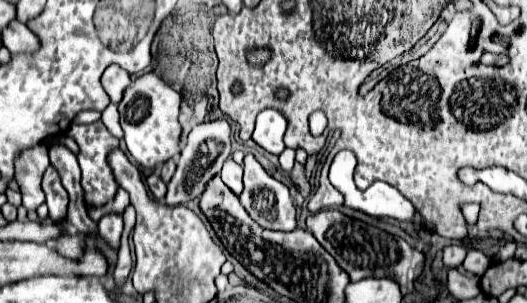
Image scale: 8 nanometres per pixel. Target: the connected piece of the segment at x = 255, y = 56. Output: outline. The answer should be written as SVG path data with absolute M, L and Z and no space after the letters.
M265 45L265 47L251 47L251 49L245 51L245 55L247 55L247 61L249 61L251 65L255 65L255 67L263 67L265 63L271 61L273 51L271 51L269 45Z

